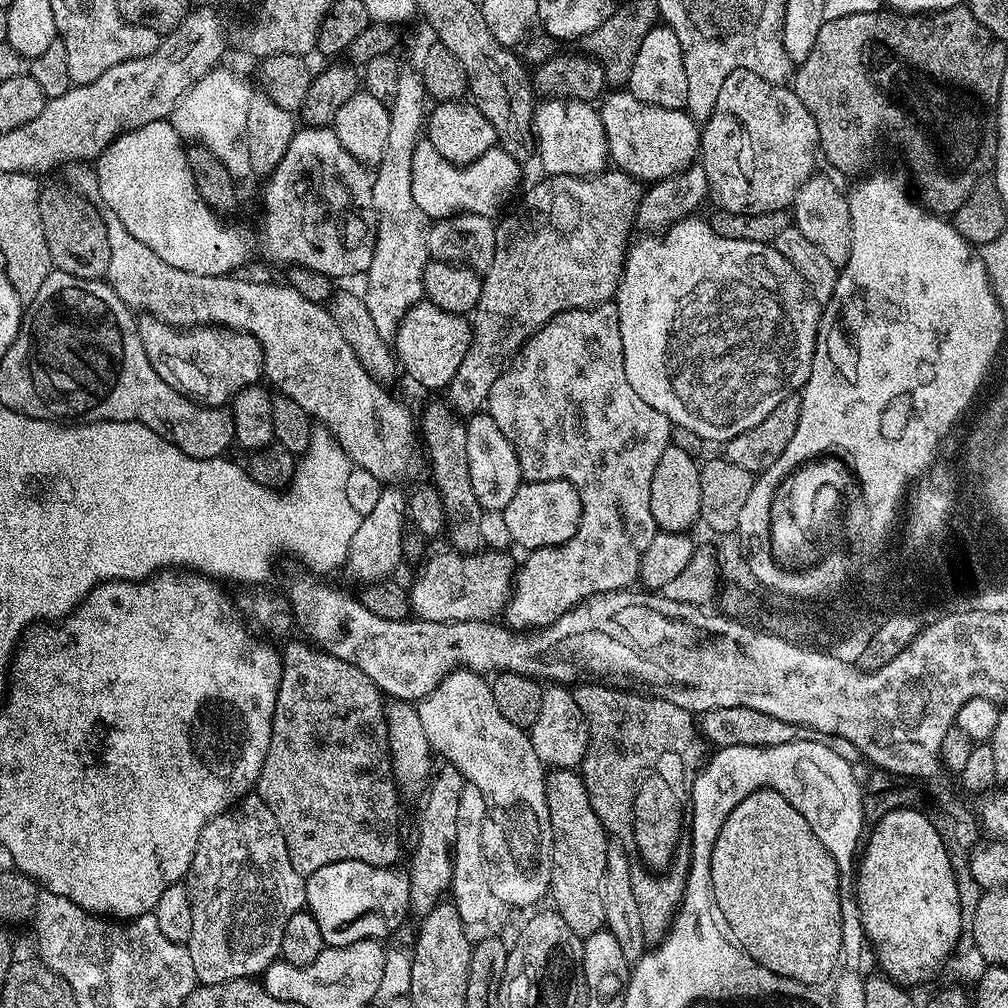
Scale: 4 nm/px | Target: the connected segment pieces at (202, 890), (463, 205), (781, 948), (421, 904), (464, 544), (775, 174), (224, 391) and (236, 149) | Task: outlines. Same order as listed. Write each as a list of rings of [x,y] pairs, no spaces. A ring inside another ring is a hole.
[[[249,794],[221,816],[215,816],[198,838],[186,880],[194,910],[194,930],[186,947],[190,962],[194,962],[197,981],[200,984],[224,984],[227,980],[256,978],[276,963],[286,922],[305,907],[304,881],[305,877],[300,876],[290,862],[286,838],[282,838],[282,830],[278,830],[278,821],[259,794]]]
[[[421,138],[412,159],[414,202],[422,206],[422,214],[426,214],[432,222],[456,216],[460,212],[496,218],[505,211],[504,203],[515,194],[520,184],[520,168],[521,161],[515,160],[505,148],[499,146],[486,150],[482,158],[458,165],[442,158],[427,138]]]
[[[767,786],[757,787],[733,805],[731,811],[725,813],[722,822],[722,830],[718,830],[718,838],[714,842],[714,854],[710,858],[710,882],[714,890],[714,902],[718,902],[718,910],[722,910],[726,922],[730,922],[732,938],[740,944],[759,962],[760,967],[766,970],[774,970],[774,974],[782,978],[793,979],[794,982],[804,985],[822,985],[828,982],[836,973],[836,967],[842,962],[840,951],[843,946],[843,910],[845,905],[840,902],[840,879],[842,873],[836,866],[836,859],[831,854],[826,854],[826,846],[818,846],[818,834],[810,834],[811,826],[806,826],[808,821],[805,816],[798,813],[794,805],[785,798],[780,791]]]
[[[445,763],[443,767],[427,785],[428,797],[424,800],[424,809],[420,812],[420,822],[416,828],[416,850],[412,856],[412,866],[406,870],[410,882],[408,906],[420,918],[430,914],[430,910],[441,903],[443,896],[440,895],[443,892],[445,895],[452,887],[452,851],[458,827],[458,801],[466,781],[453,764]]]
[[[440,400],[424,408],[424,444],[428,447],[428,460],[432,463],[430,480],[436,485],[442,498],[446,537],[448,536],[449,542],[452,543],[449,545],[461,554],[475,554],[482,548],[480,535],[484,532],[486,513],[474,494],[474,486],[470,486],[470,472],[466,462],[465,425],[456,424],[457,417],[451,404]]]
[[[745,68],[734,70],[722,82],[722,91],[710,118],[700,129],[699,163],[704,165],[708,179],[708,195],[716,208],[730,210],[734,214],[766,214],[774,210],[791,209],[792,200],[798,194],[802,182],[817,171],[818,126],[810,118],[810,110],[802,106],[795,91],[784,84],[771,84],[766,78],[758,78]]]
[[[145,315],[143,319],[138,327],[150,366],[158,370],[158,378],[162,378],[162,382],[174,386],[174,390],[189,400],[205,408],[223,408],[237,392],[261,379],[264,355],[260,344],[250,334],[219,326],[181,330],[162,323],[155,316]]]
[[[217,66],[210,69],[203,78],[194,82],[194,86],[190,86],[188,93],[172,111],[170,123],[181,141],[206,146],[217,155],[222,166],[230,170],[233,178],[243,182],[247,176],[253,175],[250,166],[250,142],[246,134],[246,117],[254,88],[238,73],[224,67]]]

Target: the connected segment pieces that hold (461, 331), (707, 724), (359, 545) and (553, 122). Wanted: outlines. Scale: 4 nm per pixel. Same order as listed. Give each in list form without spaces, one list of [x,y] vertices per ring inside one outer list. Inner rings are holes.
[[[426,298],[420,300],[400,319],[400,325],[394,337],[394,354],[401,369],[408,371],[408,376],[416,384],[424,388],[447,389],[448,384],[458,374],[458,366],[462,366],[462,358],[466,358],[466,350],[472,345],[472,325],[467,315],[459,316],[453,312],[442,310],[431,304]]]
[[[726,706],[718,710],[703,713],[698,720],[701,737],[713,749],[729,748],[730,746],[746,746],[747,748],[771,748],[775,750],[783,744],[795,744],[802,740],[818,742],[830,749],[830,754],[838,754],[838,758],[846,758],[846,762],[853,766],[861,763],[862,757],[858,746],[842,738],[839,734],[822,734],[813,728],[801,724],[782,722],[782,718],[774,718],[774,714],[762,714],[762,710],[746,710],[742,706]]]
[[[400,486],[381,487],[378,503],[370,514],[360,517],[358,530],[354,530],[354,538],[348,547],[346,569],[359,582],[383,580],[393,575],[399,564],[404,560],[402,542],[406,531],[406,513],[408,511],[408,497],[405,489]]]
[[[544,98],[532,113],[534,152],[540,155],[540,164],[550,176],[594,176],[609,167],[608,139],[599,111],[589,101],[571,98]]]

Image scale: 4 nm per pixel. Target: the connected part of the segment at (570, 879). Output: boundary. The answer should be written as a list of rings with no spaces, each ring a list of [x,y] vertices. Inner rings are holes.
[[[557,768],[549,771],[546,776],[546,787],[548,790],[548,809],[550,810],[550,818],[552,819],[552,886],[550,889],[550,900],[553,900],[554,910],[566,921],[566,926],[570,926],[570,930],[574,930],[574,934],[578,934],[581,938],[601,931],[604,928],[604,911],[602,910],[602,894],[600,893],[600,885],[606,874],[606,850],[608,849],[608,841],[610,839],[605,832],[602,822],[598,818],[598,814],[594,814],[594,806],[590,806],[590,798],[588,791],[584,785],[584,778],[579,771],[571,768]]]

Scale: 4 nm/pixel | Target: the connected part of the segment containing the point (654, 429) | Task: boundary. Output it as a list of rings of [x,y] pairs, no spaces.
[[[615,303],[600,304],[597,308],[566,310],[554,318],[550,318],[535,334],[524,341],[519,352],[513,356],[511,364],[490,386],[486,410],[490,414],[490,418],[494,418],[498,430],[502,430],[502,434],[506,434],[506,438],[510,438],[510,446],[514,446],[514,450],[518,454],[520,474],[525,481],[565,480],[575,486],[578,490],[578,498],[582,502],[582,518],[574,538],[570,538],[565,544],[558,546],[533,548],[525,555],[528,557],[525,558],[524,565],[521,568],[519,565],[518,571],[515,573],[508,603],[504,606],[503,623],[513,632],[539,630],[554,623],[558,618],[562,618],[564,614],[571,611],[572,608],[578,607],[591,596],[631,589],[637,583],[640,575],[642,554],[646,550],[646,546],[650,546],[650,542],[656,537],[658,531],[654,516],[650,514],[650,478],[654,478],[654,466],[658,466],[658,458],[662,458],[662,450],[670,447],[674,425],[671,420],[666,418],[666,414],[658,414],[658,410],[654,410],[654,406],[642,402],[642,398],[638,398],[634,386],[630,386],[630,382],[626,378],[626,366],[622,354],[622,334],[618,330],[618,310]]]

